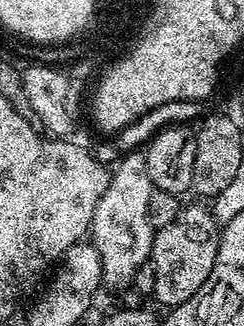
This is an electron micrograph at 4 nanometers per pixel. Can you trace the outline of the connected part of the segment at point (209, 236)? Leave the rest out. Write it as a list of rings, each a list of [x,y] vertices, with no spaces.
[[[193,204],[182,207],[171,226],[156,229],[153,238],[153,294],[152,299],[164,306],[187,302],[211,274],[217,261],[221,242],[219,222],[213,216],[212,207]]]

